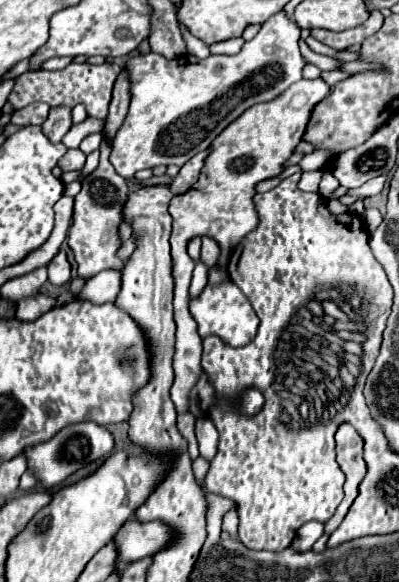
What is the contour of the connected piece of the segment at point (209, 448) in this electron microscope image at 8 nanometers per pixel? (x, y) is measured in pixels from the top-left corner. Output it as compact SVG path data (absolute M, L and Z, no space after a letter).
M317 77L317 79L303 79L301 83L295 83L289 87L289 91L281 93L277 99L267 103L257 103L251 109L247 109L241 117L237 117L229 127L217 135L215 143L211 145L211 153L205 159L205 165L201 169L199 181L193 185L189 193L175 195L169 205L169 213L173 217L171 233L171 257L173 257L174 297L173 310L174 321L177 326L177 343L175 343L175 383L171 387L171 399L177 407L179 415L179 431L189 443L189 455L195 459L199 453L205 455L209 461L217 453L217 429L209 419L195 419L189 413L189 393L193 385L197 385L201 377L201 337L197 333L197 323L193 321L189 313L189 283L193 273L193 259L187 255L187 243L193 237L211 235L223 245L223 261L231 255L233 247L255 229L257 225L257 213L253 205L255 195L255 183L275 177L283 171L283 163L291 157L293 149L301 141L301 135L305 131L305 123L309 121L309 111L327 97L329 85Z

